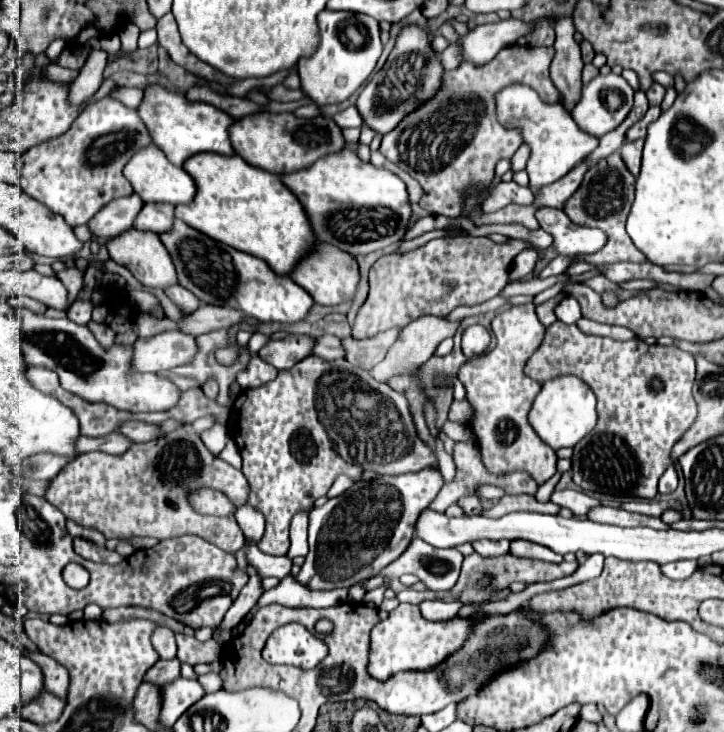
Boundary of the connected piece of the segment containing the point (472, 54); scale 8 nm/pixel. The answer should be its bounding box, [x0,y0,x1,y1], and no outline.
[460,18,536,66]

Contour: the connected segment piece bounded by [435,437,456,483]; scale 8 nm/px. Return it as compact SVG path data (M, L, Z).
M438 437L435 438L435 443L439 470L444 478L444 481L446 483L450 483L454 479L456 473L456 467L452 455L446 453L444 445Z

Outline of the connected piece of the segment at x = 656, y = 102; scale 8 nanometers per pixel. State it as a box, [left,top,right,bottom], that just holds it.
[646,84,666,106]

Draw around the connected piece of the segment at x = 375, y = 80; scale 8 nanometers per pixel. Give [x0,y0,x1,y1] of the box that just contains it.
[356,24,444,134]

